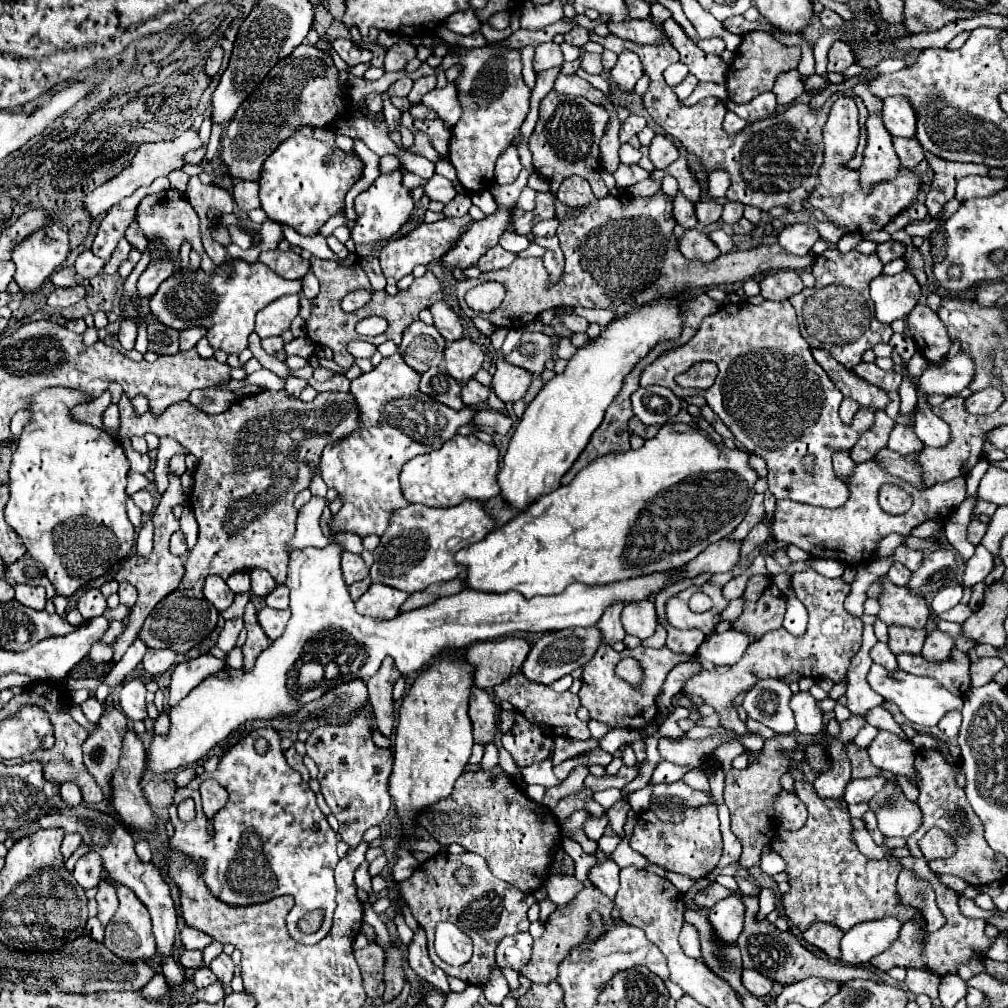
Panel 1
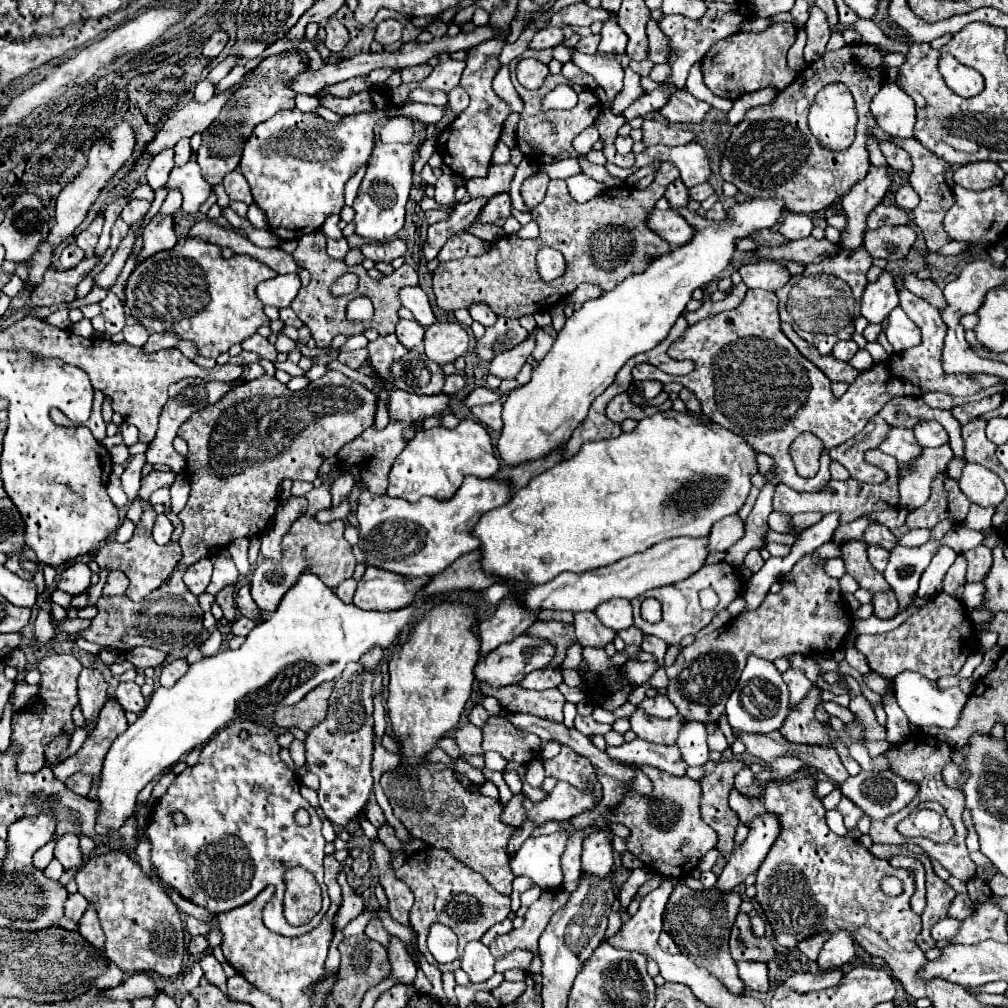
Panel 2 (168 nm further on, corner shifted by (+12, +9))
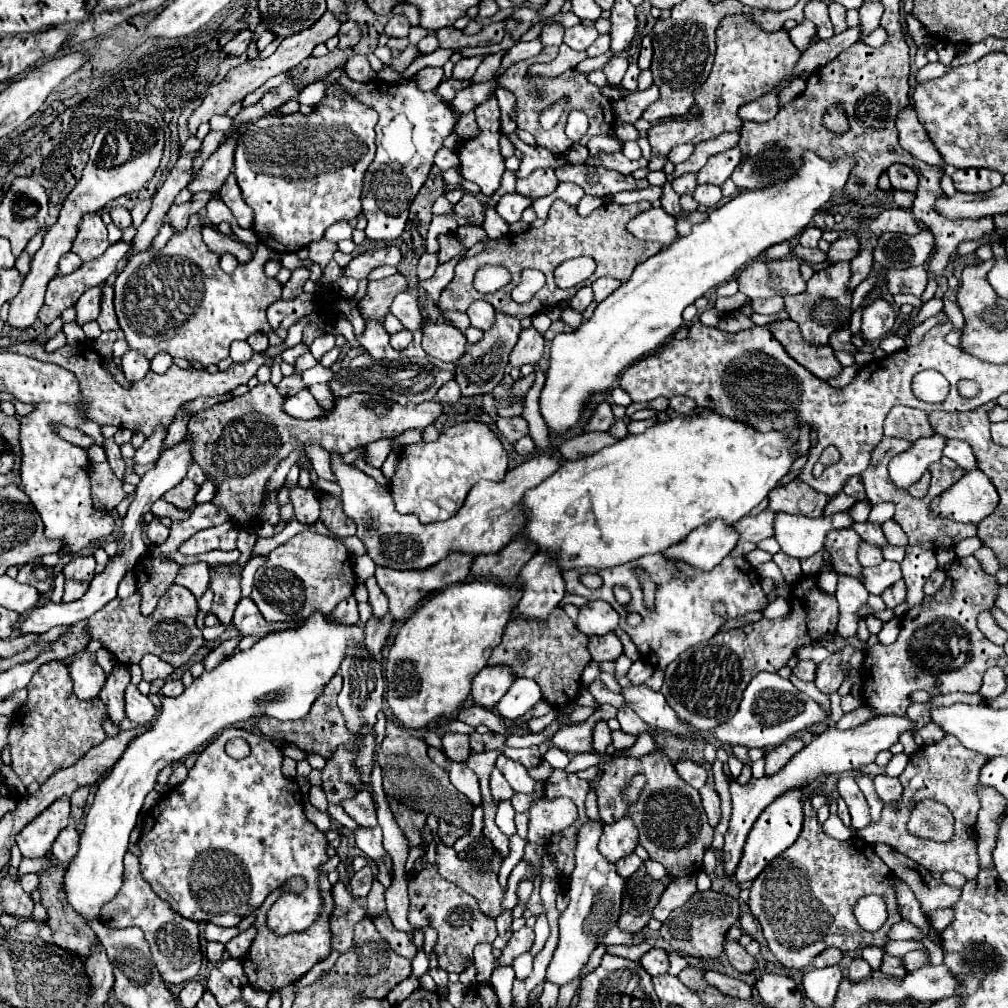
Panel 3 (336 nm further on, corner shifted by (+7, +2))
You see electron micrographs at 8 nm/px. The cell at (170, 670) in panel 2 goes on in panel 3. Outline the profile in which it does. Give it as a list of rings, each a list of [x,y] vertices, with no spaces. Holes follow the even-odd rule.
[[[171,679],[171,681],[165,681],[165,685],[161,687],[161,693],[167,695],[167,697],[177,697],[183,693],[183,681],[181,679]]]

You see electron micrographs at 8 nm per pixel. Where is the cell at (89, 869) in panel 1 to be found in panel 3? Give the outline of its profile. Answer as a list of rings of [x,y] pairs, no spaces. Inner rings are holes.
[[[69,823],[55,839],[51,853],[59,863],[67,865],[67,861],[71,861],[71,857],[75,857],[77,851],[79,851],[79,833],[75,829],[75,823]]]

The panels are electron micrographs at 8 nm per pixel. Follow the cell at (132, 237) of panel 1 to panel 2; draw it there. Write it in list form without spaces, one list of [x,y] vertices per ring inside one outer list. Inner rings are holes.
[[[130,200],[130,202],[124,206],[120,218],[130,226],[130,224],[138,222],[148,210],[150,210],[150,202],[144,202],[144,200]]]

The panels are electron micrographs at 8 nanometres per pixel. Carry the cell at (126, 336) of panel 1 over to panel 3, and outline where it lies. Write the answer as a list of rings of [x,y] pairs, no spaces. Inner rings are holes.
[[[111,275],[105,281],[103,287],[103,299],[101,299],[101,315],[97,317],[97,323],[101,327],[101,331],[119,331],[119,321],[115,317],[115,309],[113,309],[113,283],[115,283],[115,275]]]

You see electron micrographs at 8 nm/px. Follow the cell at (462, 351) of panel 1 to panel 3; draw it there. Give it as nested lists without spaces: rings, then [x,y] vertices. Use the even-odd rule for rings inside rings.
[[[433,323],[423,329],[423,349],[429,357],[435,357],[445,363],[457,363],[467,351],[467,339],[453,325]]]

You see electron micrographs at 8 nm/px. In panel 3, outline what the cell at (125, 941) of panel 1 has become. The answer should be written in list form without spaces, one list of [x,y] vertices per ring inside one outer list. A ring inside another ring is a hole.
[[[127,851],[125,855],[125,873],[123,873],[123,885],[113,901],[109,901],[101,909],[101,919],[105,925],[115,927],[115,929],[125,929],[125,927],[139,927],[145,933],[145,939],[151,947],[153,961],[157,965],[157,971],[161,979],[169,985],[179,985],[185,981],[195,979],[195,975],[201,969],[201,949],[199,949],[199,925],[193,921],[187,921],[185,917],[179,917],[167,905],[149,885],[143,881],[141,869],[139,869],[139,859]]]

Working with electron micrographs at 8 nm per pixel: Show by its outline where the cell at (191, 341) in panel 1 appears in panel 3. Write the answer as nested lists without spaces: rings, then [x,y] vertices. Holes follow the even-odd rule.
[[[129,349],[123,357],[121,357],[121,367],[123,367],[123,373],[125,373],[125,379],[127,381],[137,381],[137,379],[143,379],[147,369],[149,369],[149,363],[147,357],[143,357],[143,353],[135,353],[133,349]]]

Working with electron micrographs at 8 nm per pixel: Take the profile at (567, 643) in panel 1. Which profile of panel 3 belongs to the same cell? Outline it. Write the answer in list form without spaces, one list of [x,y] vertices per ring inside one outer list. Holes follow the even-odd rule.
[[[487,665],[473,681],[471,695],[481,707],[495,707],[507,689],[515,683],[515,675],[509,665]]]

